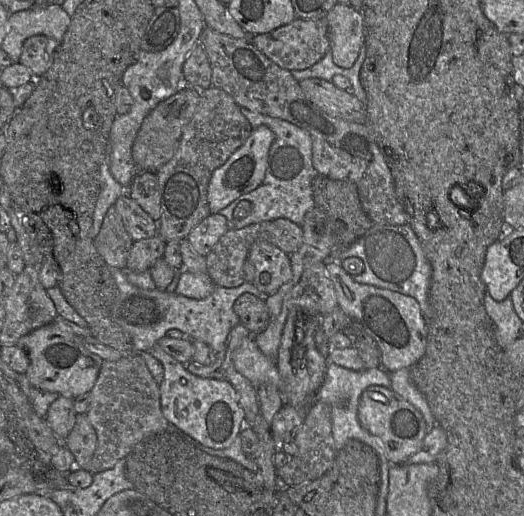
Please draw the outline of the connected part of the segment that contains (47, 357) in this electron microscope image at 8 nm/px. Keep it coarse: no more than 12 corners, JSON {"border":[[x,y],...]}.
{"border":[[54,321],[16,346],[34,388],[90,392],[103,363]]}

